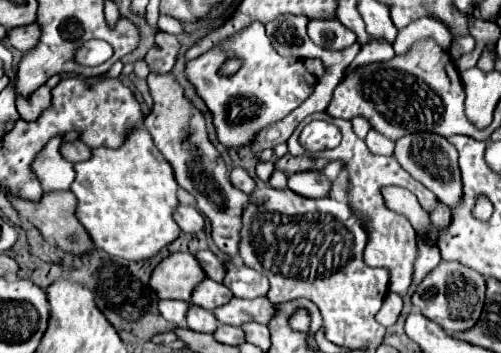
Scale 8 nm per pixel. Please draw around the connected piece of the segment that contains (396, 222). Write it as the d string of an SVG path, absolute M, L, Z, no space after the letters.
M315 114L315 118L319 120L327 120L335 126L339 126L339 130L343 132L343 140L335 150L327 150L327 152L319 152L317 158L327 158L327 160L341 160L345 164L345 170L349 174L349 208L363 220L365 230L367 230L367 246L365 246L365 264L367 266L379 266L379 268L387 268L389 270L389 290L397 292L397 294L405 294L411 286L411 278L413 278L413 264L417 260L417 238L415 238L415 230L409 224L409 220L389 208L385 208L383 196L381 196L381 186L383 184L405 184L407 190L411 190L421 208L425 212L433 212L437 204L437 197L433 196L423 184L417 184L417 180L413 180L393 156L379 156L369 152L369 148L365 146L365 142L353 132L351 122L345 119L331 118L328 114Z

